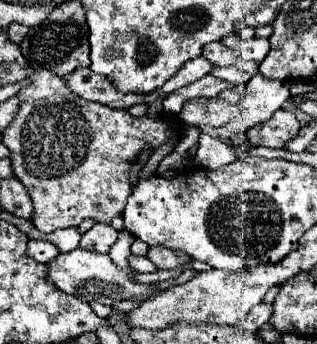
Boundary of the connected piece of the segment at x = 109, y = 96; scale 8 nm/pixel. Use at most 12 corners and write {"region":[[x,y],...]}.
{"region":[[81,67],[63,77],[75,95],[111,109],[143,103]]}

